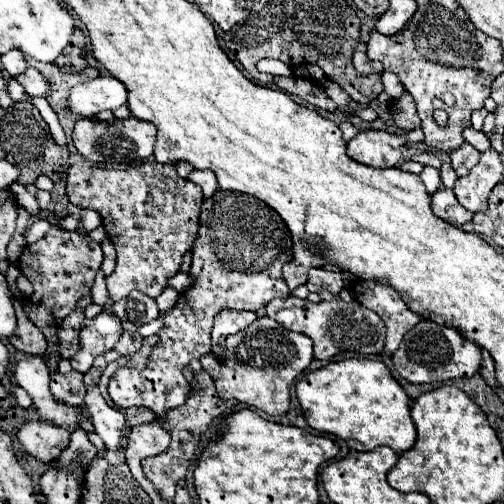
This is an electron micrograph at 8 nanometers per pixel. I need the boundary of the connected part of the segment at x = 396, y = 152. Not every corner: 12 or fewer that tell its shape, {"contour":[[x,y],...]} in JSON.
{"contour":[[358,132],[348,156],[372,168],[394,168],[404,138]]}

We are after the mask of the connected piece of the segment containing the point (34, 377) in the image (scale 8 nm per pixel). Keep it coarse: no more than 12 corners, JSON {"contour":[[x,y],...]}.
{"contour":[[26,356],[14,378],[34,400],[40,420],[74,430],[86,410],[60,406],[42,358]]}

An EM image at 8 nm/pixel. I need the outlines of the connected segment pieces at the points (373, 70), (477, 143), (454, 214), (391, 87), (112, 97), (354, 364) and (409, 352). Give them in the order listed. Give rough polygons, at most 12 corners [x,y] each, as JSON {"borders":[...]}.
{"borders":[[[358,44],[354,52],[356,72],[382,74],[384,66],[380,62],[372,62],[364,44]],[[474,128],[464,130],[464,140],[478,152],[488,150],[488,138]],[[440,188],[432,194],[432,210],[448,224],[462,226],[472,212],[460,206],[454,192]],[[390,72],[382,74],[384,92],[400,98],[404,92],[400,80]],[[108,74],[74,86],[68,110],[92,118],[126,104]],[[332,362],[296,384],[310,428],[352,450],[416,442],[382,362]],[[422,320],[392,362],[404,380],[470,378],[482,354],[456,328]]]}

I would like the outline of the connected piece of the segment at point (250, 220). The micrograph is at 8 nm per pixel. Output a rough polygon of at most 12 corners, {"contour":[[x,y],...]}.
{"contour":[[242,192],[206,198],[192,284],[144,370],[120,366],[114,406],[154,414],[190,394],[222,308],[290,296],[290,232]]}

